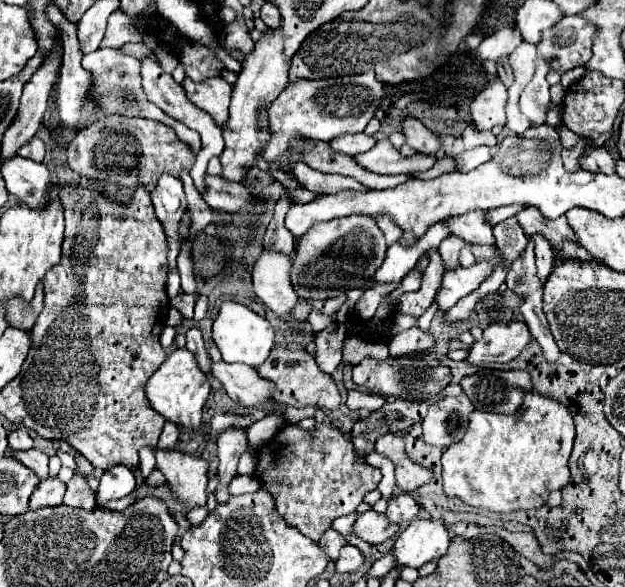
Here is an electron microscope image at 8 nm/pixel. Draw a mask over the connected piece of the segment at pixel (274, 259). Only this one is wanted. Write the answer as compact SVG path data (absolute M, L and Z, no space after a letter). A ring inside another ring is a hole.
M262 249L262 255L252 271L254 291L278 319L290 325L290 329L304 331L304 325L290 317L290 311L298 303L298 295L288 275L290 267L292 267L292 259L288 255Z

